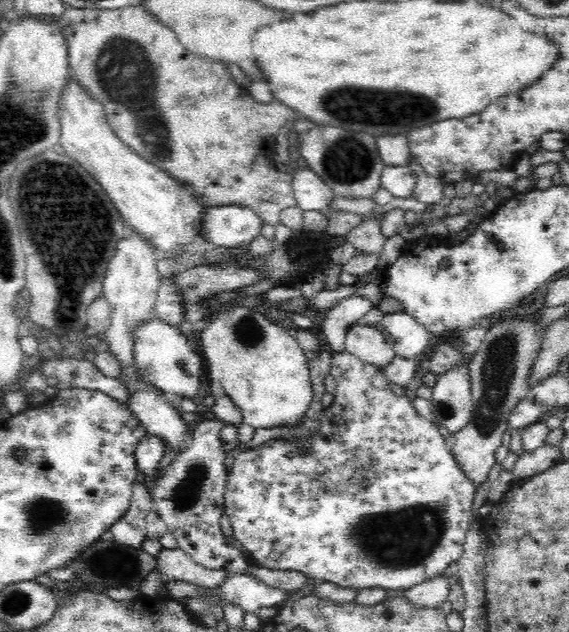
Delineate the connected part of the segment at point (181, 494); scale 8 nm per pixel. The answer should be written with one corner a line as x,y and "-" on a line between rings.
217,419
205,420
191,426
191,441
185,445
185,449
181,449
181,453
168,458
157,471
155,480
152,482
154,484
153,508
165,521
169,532
175,536
178,548
193,557
193,561
208,569
225,571
227,574
247,574
252,562
247,555
227,541
220,527
231,460
231,454
223,451
224,442
221,441
220,436
223,427
225,422

